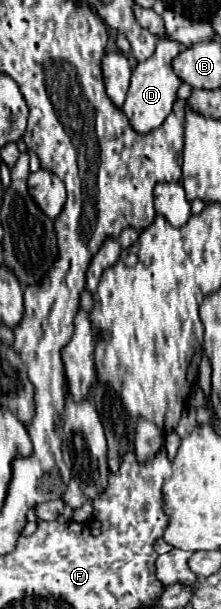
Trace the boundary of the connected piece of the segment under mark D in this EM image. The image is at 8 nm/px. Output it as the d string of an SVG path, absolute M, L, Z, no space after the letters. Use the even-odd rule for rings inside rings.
M161 37L159 43L157 43L157 49L155 53L141 61L135 69L133 69L133 75L131 75L131 85L129 85L129 91L127 91L127 99L121 107L121 111L125 113L125 117L129 119L129 125L145 135L153 129L157 129L165 117L169 115L171 107L173 107L173 101L177 99L177 89L181 85L179 77L173 73L171 69L171 59L177 57L177 53L181 53L185 49L185 45L181 43L175 43L175 41L169 41L167 37Z

